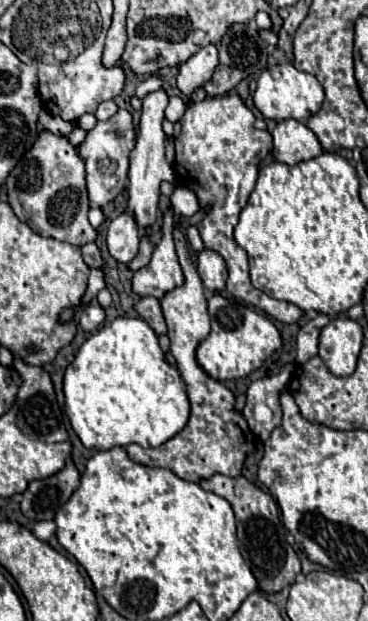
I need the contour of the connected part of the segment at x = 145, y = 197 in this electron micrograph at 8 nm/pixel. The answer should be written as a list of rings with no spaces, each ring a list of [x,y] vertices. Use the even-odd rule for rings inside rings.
[[[156,90],[148,94],[142,100],[142,118],[140,118],[140,130],[136,138],[136,146],[130,154],[130,174],[128,174],[128,210],[132,212],[136,226],[140,232],[150,228],[156,222],[158,212],[158,196],[160,196],[160,182],[168,180],[176,186],[176,178],[172,172],[172,166],[164,160],[164,108],[168,104],[168,96],[164,90]]]

